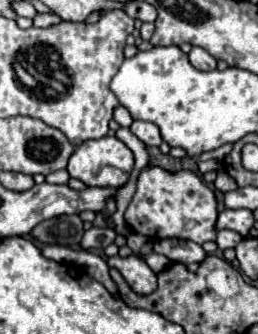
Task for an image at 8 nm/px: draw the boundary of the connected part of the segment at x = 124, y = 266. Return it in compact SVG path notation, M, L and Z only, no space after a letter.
M132 254L128 258L112 256L106 262L108 262L110 268L116 268L124 276L124 280L134 288L134 292L138 292L138 294L150 294L150 292L156 290L156 274L136 254Z

